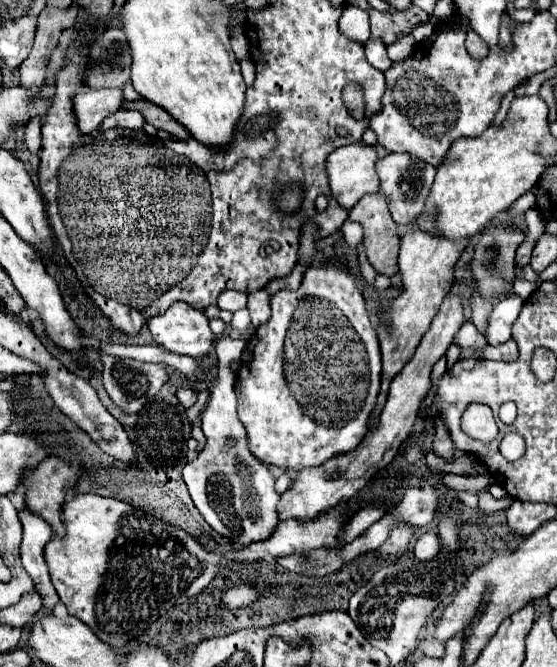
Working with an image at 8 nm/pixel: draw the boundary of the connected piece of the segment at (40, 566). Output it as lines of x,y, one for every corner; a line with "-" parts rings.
26,507
20,509
20,521
24,527
22,539
22,565
34,581
34,589
42,597
42,605
46,609
54,609
60,603
60,597
50,581
50,573
44,561
44,547
52,537
52,529
42,517
30,513

